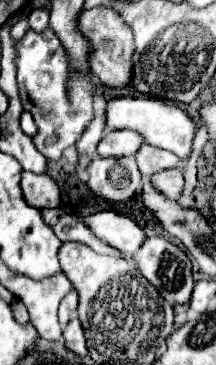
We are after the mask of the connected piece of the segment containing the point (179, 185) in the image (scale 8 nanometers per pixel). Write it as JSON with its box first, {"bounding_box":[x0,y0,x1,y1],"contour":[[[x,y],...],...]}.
{"bounding_box":[150,168,184,200],"contour":[[[170,168],[170,170],[162,170],[156,176],[150,176],[150,182],[168,198],[178,200],[184,188],[184,176],[180,168]]]}

